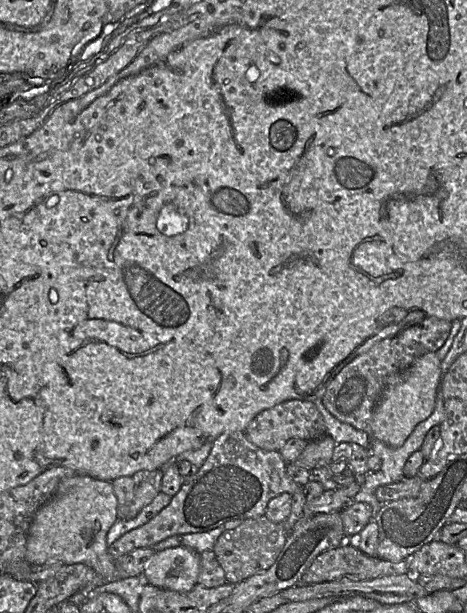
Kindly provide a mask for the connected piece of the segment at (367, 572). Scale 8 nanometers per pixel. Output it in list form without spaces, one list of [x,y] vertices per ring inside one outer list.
[[[350,542],[319,554],[298,584],[314,584],[340,578],[369,580],[386,575],[401,575],[409,571],[405,560],[391,562],[370,557]]]

